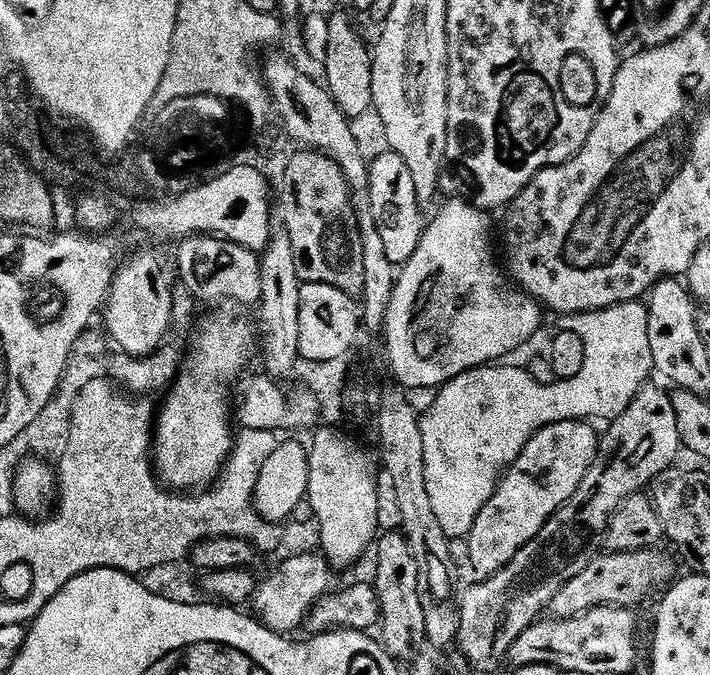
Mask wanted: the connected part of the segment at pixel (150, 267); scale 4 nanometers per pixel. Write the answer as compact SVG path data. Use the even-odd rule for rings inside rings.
M140 252L121 263L103 309L103 325L115 347L127 356L153 356L174 324L172 280L156 252ZM165 335L165 336L164 336ZM120 347L120 348L118 348Z

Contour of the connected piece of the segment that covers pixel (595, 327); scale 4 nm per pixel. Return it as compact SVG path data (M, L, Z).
M629 302L626 304L615 304L609 308L600 308L597 312L582 312L575 317L574 329L581 335L582 342L585 343L585 365L582 370L574 377L565 379L563 382L557 382L552 385L543 385L536 381L528 372L527 367L520 366L515 368L514 365L508 364L512 362L493 362L485 364L483 368L471 368L468 372L463 372L461 376L455 376L449 384L443 385L435 393L436 396L432 400L432 405L428 408L428 413L423 413L420 421L422 430L423 449L425 450L425 476L426 489L430 492L430 498L433 499L435 517L442 530L449 538L467 537L472 529L475 519L478 518L479 512L491 500L491 496L495 494L497 485L501 481L507 469L515 462L521 454L523 448L529 442L533 435L548 424L560 423L563 420L583 420L587 421L588 416L601 416L604 422L611 421L617 416L621 416L623 412L630 406L640 389L649 383L650 377L653 375L652 366L652 347L650 346L650 330L648 329L648 309L643 303Z

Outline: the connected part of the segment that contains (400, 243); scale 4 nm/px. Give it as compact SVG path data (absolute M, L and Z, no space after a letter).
M384 150L375 161L371 161L368 169L368 206L372 210L372 217L376 223L378 234L382 234L382 247L386 250L390 262L395 266L402 266L418 250L418 242L422 238L426 227L426 216L423 216L422 206L418 202L418 194L414 190L414 178L410 178L410 166L402 162L396 152Z

